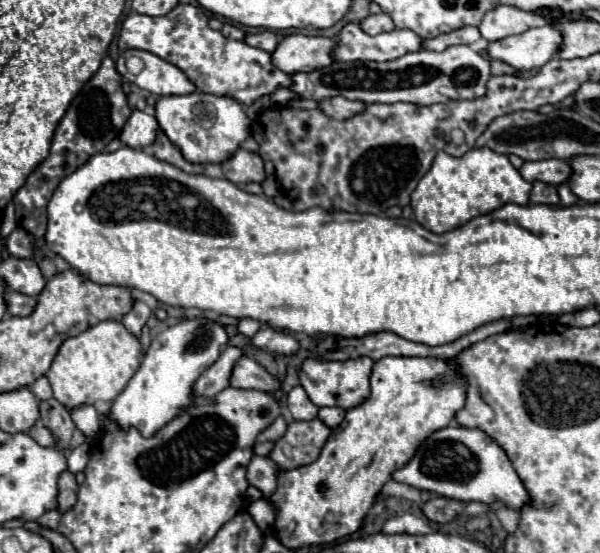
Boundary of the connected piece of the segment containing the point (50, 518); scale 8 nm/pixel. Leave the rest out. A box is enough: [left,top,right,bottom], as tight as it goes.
[38,511,60,529]

